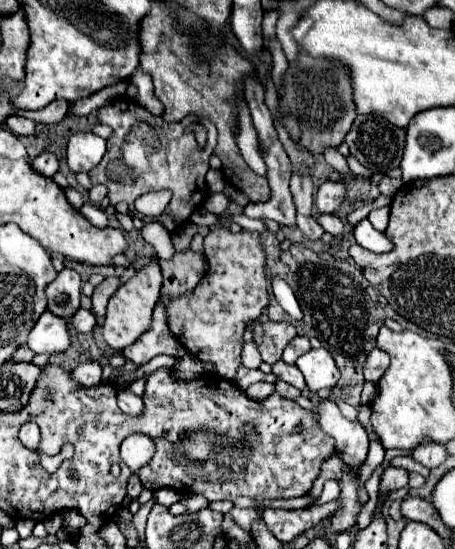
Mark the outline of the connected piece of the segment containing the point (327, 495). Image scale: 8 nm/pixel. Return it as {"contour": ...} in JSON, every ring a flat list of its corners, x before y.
{"contour":[[327,480,326,482,321,495,311,506,322,505,339,497,341,490,338,483,335,480]]}

